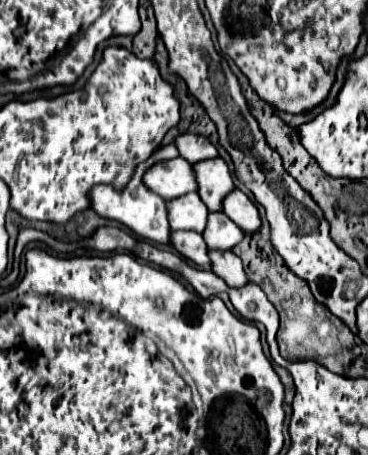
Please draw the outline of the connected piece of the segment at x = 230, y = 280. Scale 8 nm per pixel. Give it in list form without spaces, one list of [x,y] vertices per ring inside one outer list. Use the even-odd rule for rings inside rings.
[[[210,250],[210,270],[234,288],[240,288],[248,282],[242,268],[242,260],[230,250]]]

